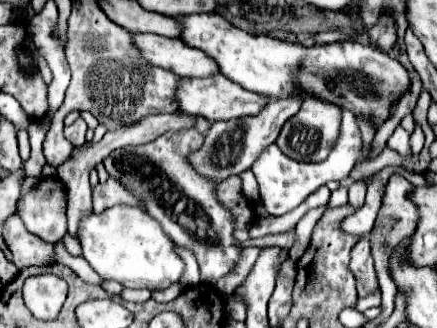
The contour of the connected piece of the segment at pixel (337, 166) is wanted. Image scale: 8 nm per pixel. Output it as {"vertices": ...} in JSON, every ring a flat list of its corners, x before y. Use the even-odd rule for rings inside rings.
{"vertices":[[342,108,342,126,340,126,338,142,334,144,330,156,324,162,320,162,320,164,296,162,296,160,284,156,276,144,262,150,262,154,258,156,258,160,252,166,252,172,254,172,256,180,258,180,260,200,262,200,264,208,266,208,266,212,272,214,272,216,282,216,282,214,294,210,300,202,306,200,308,194,318,190,322,184,326,184,330,180,344,180,354,168,354,164,356,164,356,160,360,156,360,148,362,148,360,130,358,130,358,126,354,122,354,114,350,110,346,110,346,108]]}

